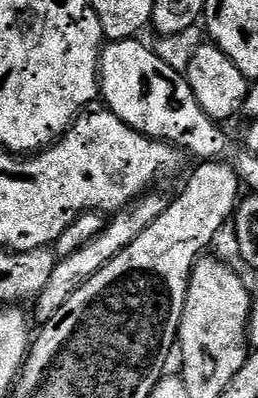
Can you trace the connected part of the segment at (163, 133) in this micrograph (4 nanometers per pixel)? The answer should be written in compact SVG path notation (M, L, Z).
M136 38L118 39L104 44L99 64L99 78L101 81L100 98L104 106L119 117L119 121L126 123L131 129L143 133L152 139L162 139L165 143L171 143L182 152L194 155L197 161L217 161L228 145L229 139L220 131L218 120L207 117L191 89L188 78L182 72L171 69L164 61L153 52L152 46L137 43Z

